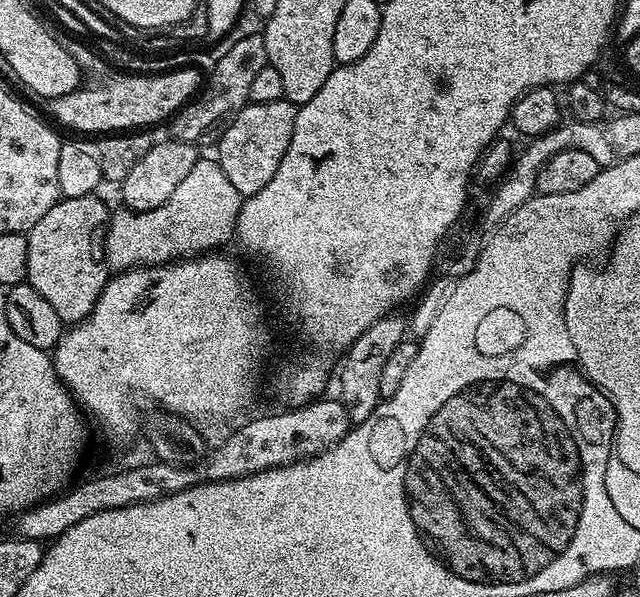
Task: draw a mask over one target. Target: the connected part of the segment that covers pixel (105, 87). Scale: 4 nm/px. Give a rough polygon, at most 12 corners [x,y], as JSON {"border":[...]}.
{"border":[[83,39],[67,50],[83,84],[50,102],[76,134],[167,121],[199,93],[201,69],[129,74]]}

